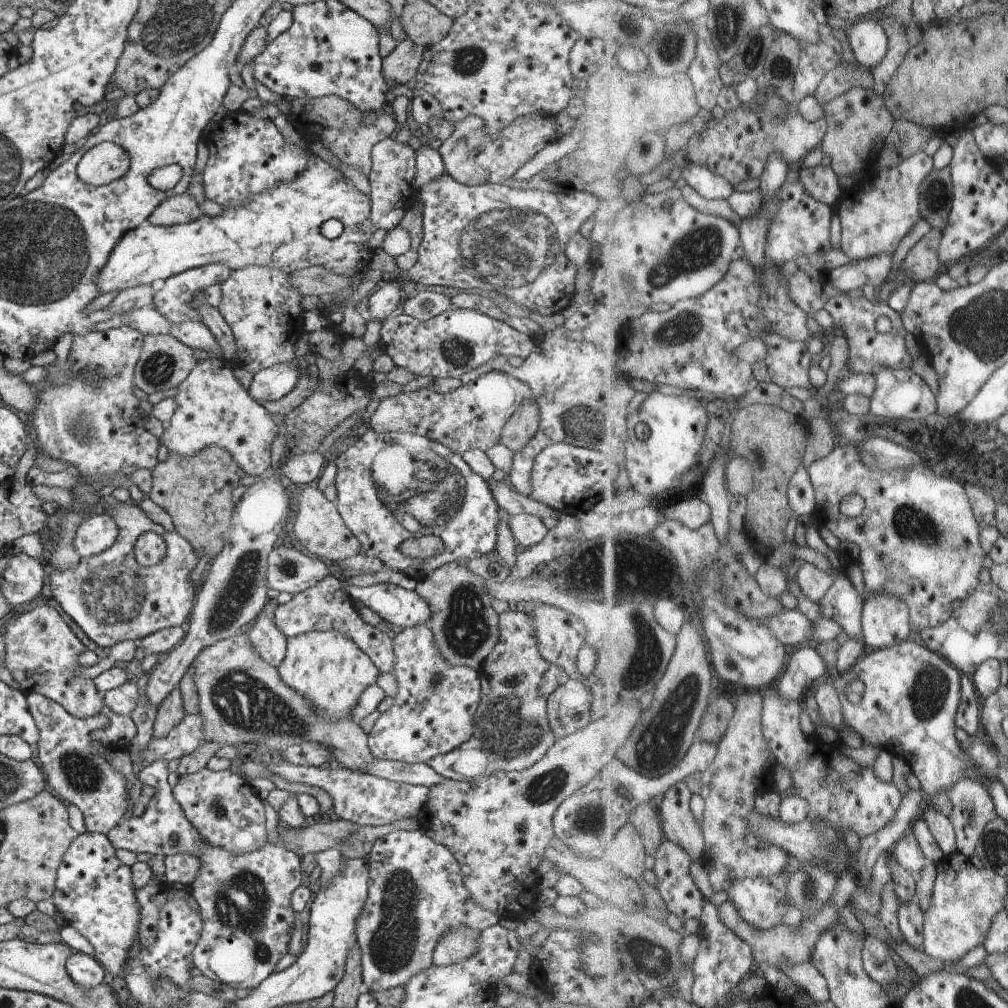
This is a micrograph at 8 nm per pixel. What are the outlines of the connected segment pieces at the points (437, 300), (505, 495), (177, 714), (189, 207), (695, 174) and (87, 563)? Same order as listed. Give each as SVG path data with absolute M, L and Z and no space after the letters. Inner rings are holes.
M422 290L404 302L404 313L418 322L439 316L451 308L453 306L448 296L430 290Z
M492 478L488 481L488 484L496 503L501 509L507 511L510 516L523 513L539 517L540 519L545 517L556 519L562 516L562 514L551 507L545 506L531 497L519 494L507 481L497 482Z
M179 686L168 692L168 696L158 704L158 714L153 724L153 733L151 739L166 738L180 722L184 721L186 716L183 706L183 696Z
M188 192L183 194L170 196L166 201L162 202L152 215L149 222L152 225L174 226L178 224L188 224L200 218L202 211L199 204L194 202Z
M690 163L690 166L683 170L683 182L694 186L711 200L732 199L736 193L735 185L729 179L694 163Z
M109 500L108 516L118 524L119 535L113 546L101 554L81 558L68 570L54 570L50 576L52 596L60 608L88 635L96 645L111 648L116 644L154 632L183 627L189 621L198 590L190 584L190 572L199 562L194 548L176 531L169 532L150 521L137 504ZM146 532L160 534L166 542L166 558L156 566L142 567L135 560L135 542Z

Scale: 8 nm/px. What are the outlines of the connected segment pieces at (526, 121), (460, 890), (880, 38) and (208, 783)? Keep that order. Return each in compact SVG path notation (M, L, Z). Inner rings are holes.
M530 114L523 116L510 122L510 126L506 126L506 129L498 130L498 134L494 134L493 137L486 134L485 123L480 118L472 116L455 122L454 133L439 149L445 172L453 180L470 187L487 183L501 185L506 180L510 180L519 167L529 162L549 142L556 140L550 115L546 119L546 114L543 114L536 120L533 120ZM546 132L551 133L550 139Z
M424 829L396 830L378 840L371 840L368 854L370 878L368 878L368 898L356 922L356 939L361 952L362 978L365 990L378 992L404 987L404 984L433 966L433 953L441 936L456 927L474 928L484 931L497 925L500 917L478 905L463 884L459 863L448 848L432 841Z
M862 18L854 21L846 32L857 60L874 70L880 67L891 50L891 39L887 28L880 21Z
M204 768L181 776L174 789L175 800L180 804L188 822L202 834L210 846L222 846L230 852L245 854L262 848L267 842L266 808L255 789L238 774L230 770L212 772Z

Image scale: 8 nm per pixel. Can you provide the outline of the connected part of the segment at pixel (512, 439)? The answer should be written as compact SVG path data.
M525 399L506 422L499 443L516 453L537 434L539 424L539 407L532 399Z

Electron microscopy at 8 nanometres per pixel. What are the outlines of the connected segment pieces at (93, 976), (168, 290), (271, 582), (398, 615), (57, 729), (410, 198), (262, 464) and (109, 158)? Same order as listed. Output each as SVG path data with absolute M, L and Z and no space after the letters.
M75 951L65 960L65 970L78 986L82 988L96 988L105 977L104 968L92 955Z
M208 264L172 276L153 297L154 309L176 324L184 320L202 321L198 309L190 306L194 296L208 286L220 286L233 273L224 264Z
M280 542L268 554L267 586L280 593L296 595L329 576L326 565L324 560L306 556Z
M347 582L344 585L344 592L353 600L360 600L370 610L376 612L385 622L400 626L400 628L418 626L423 623L427 625L432 612L426 600L418 595L418 592L405 590L396 584L380 583L360 588Z
M32 692L27 694L28 708L38 726L40 732L40 740L38 742L38 757L36 760L42 766L45 776L46 785L52 788L52 793L60 800L69 804L74 804L76 808L82 812L85 833L101 833L108 835L112 828L117 827L123 822L122 817L126 814L129 806L129 798L126 790L129 786L128 780L122 774L111 766L110 760L106 757L106 742L94 742L94 738L90 738L88 730L86 730L86 722L84 720L76 720L64 708L47 698L45 695Z
M389 137L372 148L372 170L368 180L372 187L372 193L369 195L371 201L369 221L376 230L390 231L395 228L417 202L419 192L414 180L416 172L416 154L408 143L402 144Z
M215 356L199 360L188 378L178 386L174 400L176 412L158 438L169 452L194 456L206 446L220 446L230 452L247 475L262 475L271 467L272 442L281 428L274 423L270 412L249 396L234 377L233 370L222 360Z
M105 141L82 156L75 174L88 186L104 186L125 176L129 168L128 152L118 144Z

